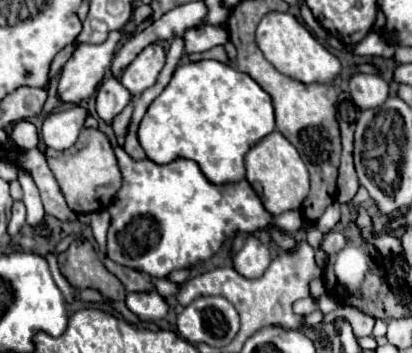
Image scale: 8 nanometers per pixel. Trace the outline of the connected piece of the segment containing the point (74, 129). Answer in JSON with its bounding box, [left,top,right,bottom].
[41,105,89,151]

